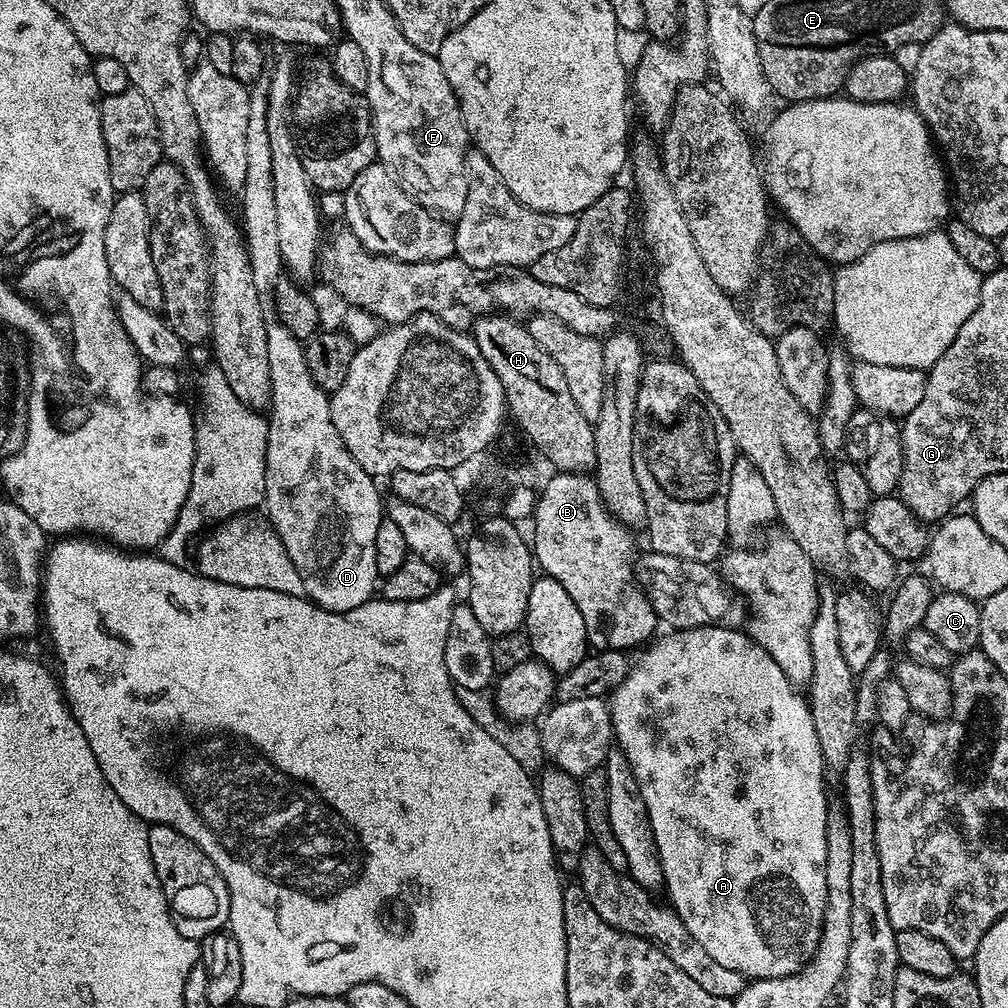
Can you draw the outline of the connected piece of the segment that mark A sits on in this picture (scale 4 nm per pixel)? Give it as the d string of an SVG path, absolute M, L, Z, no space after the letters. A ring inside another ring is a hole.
M702 626L668 630L665 633L664 640L668 644L649 643L639 653L640 661L637 664L635 661L629 667L628 677L611 693L610 711L615 743L619 751L626 754L648 807L650 826L664 871L663 887L668 888L670 907L680 915L694 940L702 945L715 962L726 966L726 970L738 970L738 974L749 981L778 978L798 972L816 952L822 934L827 898L826 830L830 801L828 792L824 789L826 765L822 758L822 746L818 746L818 730L814 730L809 701L805 693L803 696L800 693L803 691L790 682L782 666L778 666L778 662L768 651L752 641L747 631Z

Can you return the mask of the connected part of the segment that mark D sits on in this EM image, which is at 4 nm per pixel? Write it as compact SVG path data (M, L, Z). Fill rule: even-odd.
M279 322L268 324L266 354L270 362L272 398L267 413L268 441L266 442L266 490L263 507L268 508L268 520L273 532L284 543L286 554L294 562L302 578L304 596L327 612L345 612L373 599L378 588L378 573L374 562L374 541L382 519L382 500L376 489L377 481L362 470L358 462L344 449L344 439L332 421L328 405L329 393L319 388L308 369L304 344Z

